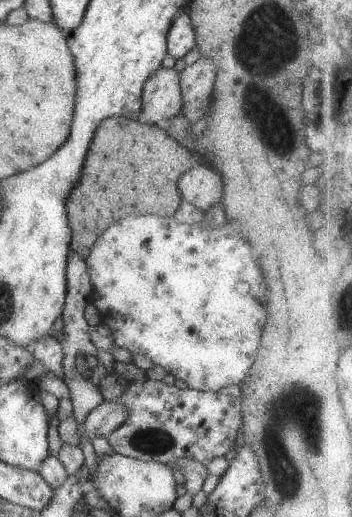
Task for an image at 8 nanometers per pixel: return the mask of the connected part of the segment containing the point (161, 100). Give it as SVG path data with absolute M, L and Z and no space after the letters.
M160 66L154 75L150 75L144 83L141 103L140 120L146 125L156 126L158 121L170 121L180 114L182 94L176 69Z

